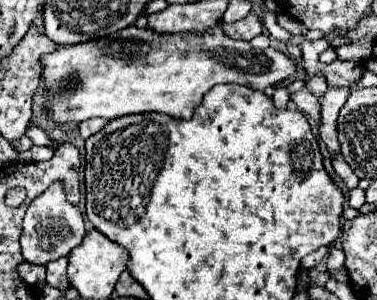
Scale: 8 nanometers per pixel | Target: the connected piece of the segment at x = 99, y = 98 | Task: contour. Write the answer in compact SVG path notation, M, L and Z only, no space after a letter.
M221 23L213 27L213 31L205 31L205 35L157 35L157 31L149 31L147 27L129 25L109 37L91 39L77 45L59 47L53 53L41 57L41 69L45 79L45 95L47 105L45 111L55 123L81 123L91 117L115 119L131 113L167 113L177 119L189 119L195 107L201 103L203 95L219 85L219 83L239 83L251 89L267 89L271 85L281 83L295 75L295 61L277 49L257 51L251 49L249 43L237 43L221 31Z

